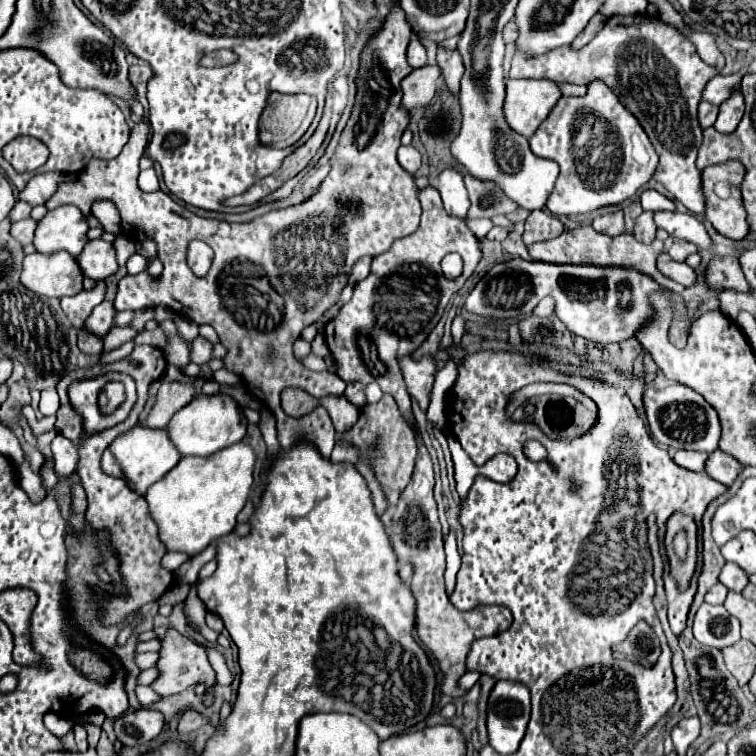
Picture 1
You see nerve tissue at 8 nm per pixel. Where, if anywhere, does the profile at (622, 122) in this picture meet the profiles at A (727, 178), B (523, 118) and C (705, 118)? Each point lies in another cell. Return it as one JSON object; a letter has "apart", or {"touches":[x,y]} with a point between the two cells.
{"A":"apart","B":{"touches":[546,117]},"C":"apart"}

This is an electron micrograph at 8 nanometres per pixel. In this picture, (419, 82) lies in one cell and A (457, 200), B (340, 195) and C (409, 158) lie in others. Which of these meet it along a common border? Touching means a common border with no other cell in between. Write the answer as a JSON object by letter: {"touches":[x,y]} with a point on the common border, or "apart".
{"A":"apart","B":{"touches":[401,92]},"C":"apart"}

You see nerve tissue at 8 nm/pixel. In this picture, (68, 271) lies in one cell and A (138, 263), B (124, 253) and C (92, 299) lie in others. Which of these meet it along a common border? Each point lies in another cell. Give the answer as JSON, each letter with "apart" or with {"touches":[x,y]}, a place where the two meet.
{"A":"apart","B":"apart","C":{"touches":[71,295]}}

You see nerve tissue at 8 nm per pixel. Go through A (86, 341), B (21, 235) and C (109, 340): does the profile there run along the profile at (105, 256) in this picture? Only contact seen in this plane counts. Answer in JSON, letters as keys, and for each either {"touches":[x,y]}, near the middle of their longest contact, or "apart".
{"A":"apart","B":"apart","C":"apart"}

